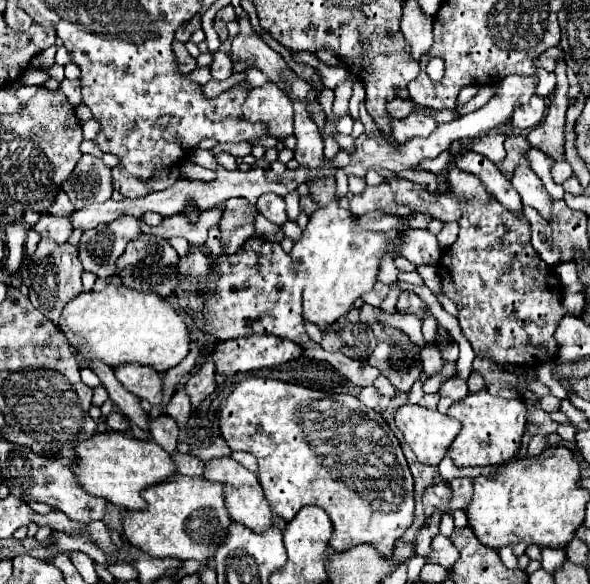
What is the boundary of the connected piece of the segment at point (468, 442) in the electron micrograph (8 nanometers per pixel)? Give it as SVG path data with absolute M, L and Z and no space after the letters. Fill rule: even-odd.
M480 390L480 392L468 394L460 402L454 402L446 414L450 418L460 420L462 424L460 434L454 438L448 450L448 456L458 468L508 462L520 448L520 440L526 426L526 406L522 400L506 400L506 398L488 394L488 390Z

